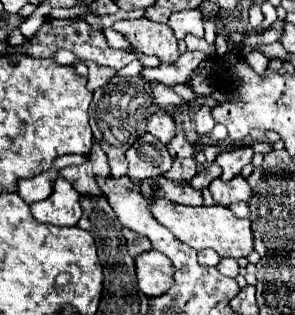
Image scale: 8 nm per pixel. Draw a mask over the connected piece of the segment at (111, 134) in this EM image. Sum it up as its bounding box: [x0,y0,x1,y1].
[90,76,158,176]

